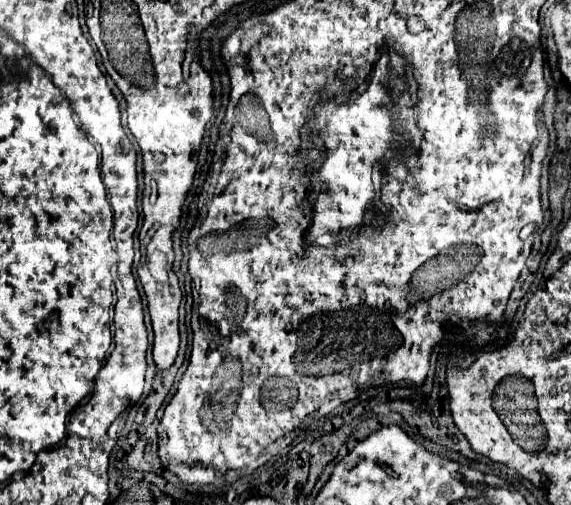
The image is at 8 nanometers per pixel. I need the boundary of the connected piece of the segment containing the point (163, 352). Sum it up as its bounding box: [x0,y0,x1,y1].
[138,262,182,370]

